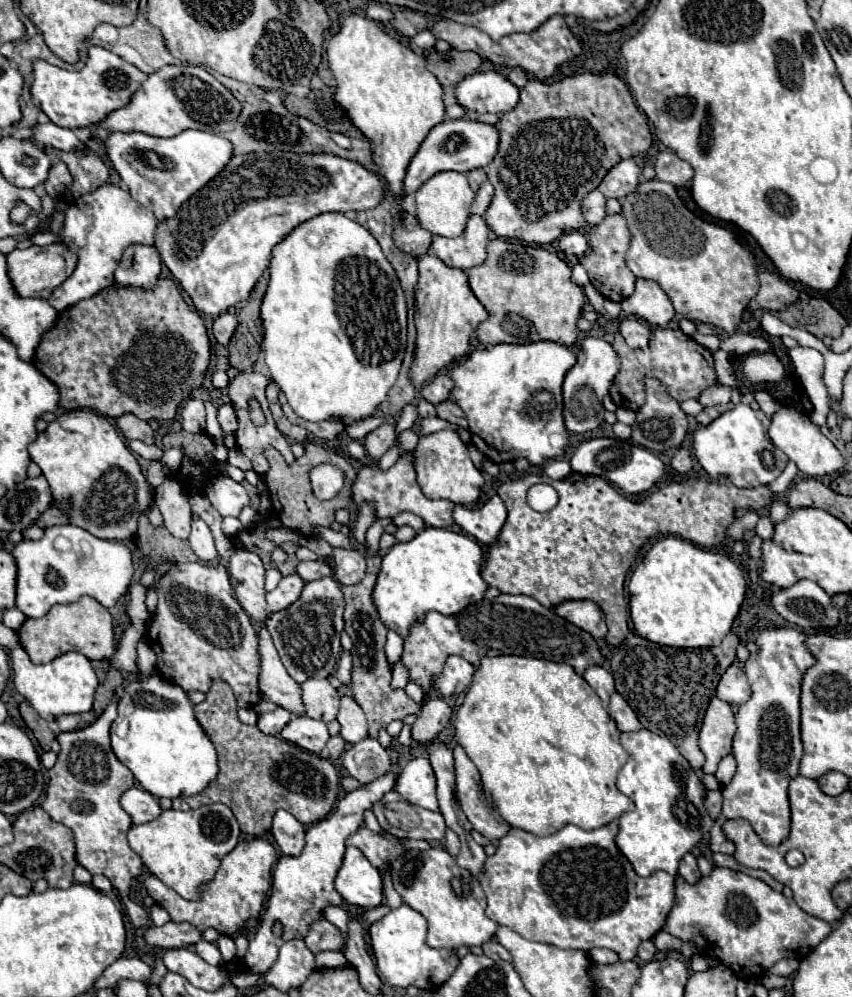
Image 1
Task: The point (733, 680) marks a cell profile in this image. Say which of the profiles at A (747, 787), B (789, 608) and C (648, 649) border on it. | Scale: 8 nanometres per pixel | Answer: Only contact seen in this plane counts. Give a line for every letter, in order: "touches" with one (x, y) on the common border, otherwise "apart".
A: touches (748, 683)
B: apart
C: touches (721, 675)

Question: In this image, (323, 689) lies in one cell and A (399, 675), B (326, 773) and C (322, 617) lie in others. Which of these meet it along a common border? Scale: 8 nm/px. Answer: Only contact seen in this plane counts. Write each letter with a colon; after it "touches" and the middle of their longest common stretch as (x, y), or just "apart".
A: apart
B: apart
C: touches (315, 678)

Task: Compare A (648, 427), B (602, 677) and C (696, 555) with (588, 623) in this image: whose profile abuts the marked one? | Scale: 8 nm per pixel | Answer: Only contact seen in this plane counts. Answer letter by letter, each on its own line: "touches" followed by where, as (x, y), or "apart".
A: apart
B: apart
C: apart

